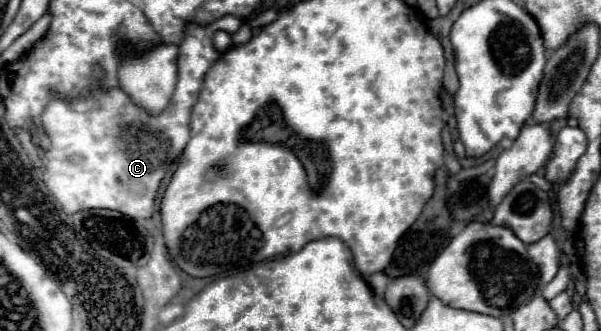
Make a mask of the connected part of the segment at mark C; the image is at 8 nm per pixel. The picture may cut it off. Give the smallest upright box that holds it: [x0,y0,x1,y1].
[41,16,241,220]

